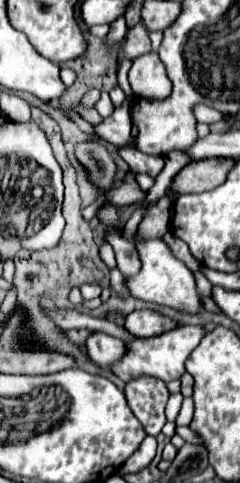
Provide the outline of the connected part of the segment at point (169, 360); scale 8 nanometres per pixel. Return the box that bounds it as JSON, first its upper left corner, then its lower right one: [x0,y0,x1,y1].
[111,326,207,384]

